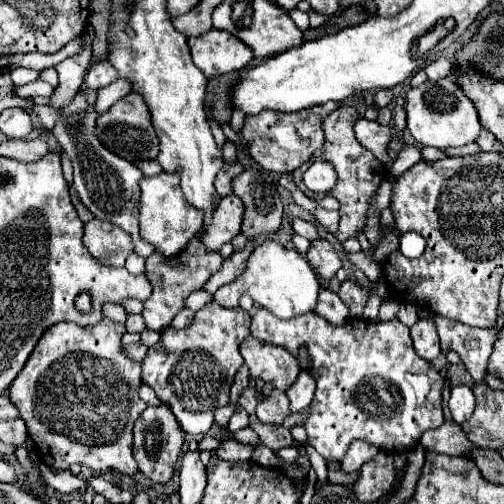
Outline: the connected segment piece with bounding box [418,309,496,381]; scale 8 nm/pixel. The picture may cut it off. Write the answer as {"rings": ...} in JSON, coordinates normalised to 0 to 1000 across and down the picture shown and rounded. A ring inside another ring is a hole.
{"rings":[[[833,613],[829,627],[833,633],[857,627],[873,665],[877,696],[905,696],[940,756],[960,756],[984,653],[921,649],[921,641],[905,641],[901,633],[885,633],[845,613]]]}

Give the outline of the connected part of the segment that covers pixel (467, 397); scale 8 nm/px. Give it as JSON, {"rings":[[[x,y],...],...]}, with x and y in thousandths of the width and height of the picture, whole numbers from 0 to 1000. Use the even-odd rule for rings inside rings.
{"rings":[[[905,764],[893,772],[893,800],[889,804],[893,804],[901,835],[913,843],[937,823],[937,815],[944,808],[944,788],[940,788],[933,768]]]}

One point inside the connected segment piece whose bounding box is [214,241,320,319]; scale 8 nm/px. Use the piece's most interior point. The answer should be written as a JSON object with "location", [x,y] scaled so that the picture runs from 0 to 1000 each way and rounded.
{"location":[552,554]}

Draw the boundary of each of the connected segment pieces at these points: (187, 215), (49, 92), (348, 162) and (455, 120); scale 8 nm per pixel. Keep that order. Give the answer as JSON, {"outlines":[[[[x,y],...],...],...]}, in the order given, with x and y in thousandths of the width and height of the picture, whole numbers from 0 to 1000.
{"outlines":[[[[321,343],[310,351],[286,351],[278,359],[278,379],[282,379],[278,407],[274,407],[274,415],[278,415],[278,470],[329,510],[345,510],[345,506],[361,502],[369,494],[373,478],[401,450],[405,427],[397,427],[397,419],[385,419],[385,411],[373,411],[373,403],[365,403],[353,347]]],[[[75,157],[75,161],[56,165],[48,173],[28,173],[28,181],[40,192],[71,192],[71,188],[79,188],[79,192],[103,192],[111,177],[103,169],[95,169],[95,165],[87,165],[83,157]]],[[[675,208],[667,220],[659,220],[659,224],[643,236],[643,244],[639,244],[639,256],[643,256],[643,264],[647,264],[643,292],[639,292],[635,300],[627,300],[627,308],[623,308],[611,323],[595,327],[595,331],[579,343],[579,347],[583,347],[583,363],[591,367],[591,375],[595,375],[607,391],[615,391],[615,395],[623,395],[623,399],[635,399],[635,395],[647,391],[647,383],[623,383],[623,379],[615,379],[615,375],[603,367],[599,347],[603,347],[603,339],[623,323],[623,315],[651,319],[651,323],[659,323],[659,327],[667,331],[671,359],[667,359],[667,371],[663,371],[651,387],[655,387],[655,391],[667,391],[667,395],[675,399],[675,446],[671,446],[671,458],[663,462],[663,470],[667,470],[675,482],[683,482],[683,478],[694,474],[694,470],[710,470],[710,462],[726,454],[726,427],[730,427],[730,415],[734,415],[734,407],[738,407],[738,399],[742,399],[742,387],[746,387],[754,363],[770,351],[766,327],[754,323],[730,296],[722,296],[722,292],[710,284],[710,276],[706,276],[706,268],[702,268],[702,248],[706,248],[710,232],[714,232],[710,216],[706,216],[706,212],[694,212],[694,208]]],[[[901,153],[845,161],[841,169],[813,177],[806,188],[806,224],[810,224],[810,256],[817,272],[837,288],[853,288],[869,296],[937,284],[956,256],[940,204],[921,188],[921,181],[901,161]]]]}

